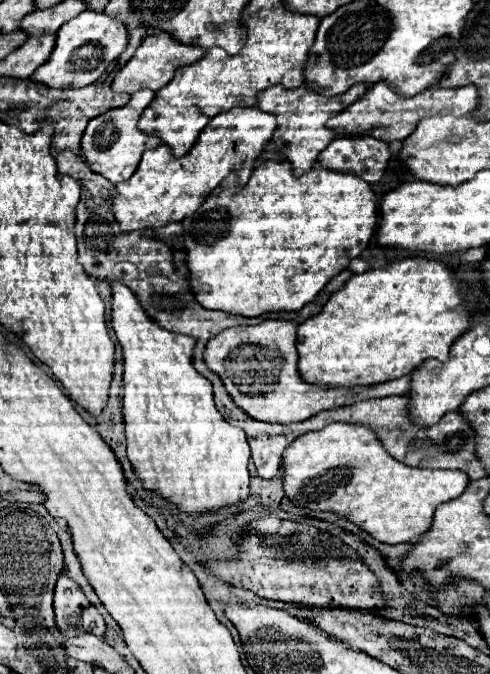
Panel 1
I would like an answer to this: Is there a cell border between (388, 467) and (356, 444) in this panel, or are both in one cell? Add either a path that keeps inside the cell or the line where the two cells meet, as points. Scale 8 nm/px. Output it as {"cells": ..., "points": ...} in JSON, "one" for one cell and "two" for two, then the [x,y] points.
{"cells":"one","points":[[371,453]]}

